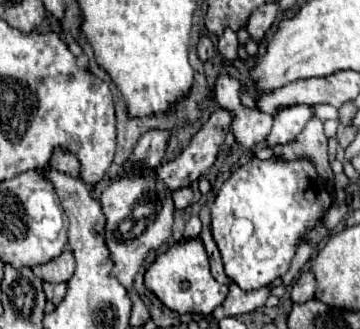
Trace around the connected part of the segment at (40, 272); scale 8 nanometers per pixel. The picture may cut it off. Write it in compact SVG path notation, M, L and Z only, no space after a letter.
M65 249L57 259L45 263L45 265L37 265L33 267L35 277L49 281L49 283L67 283L71 279L71 275L75 273L75 257L69 249Z

